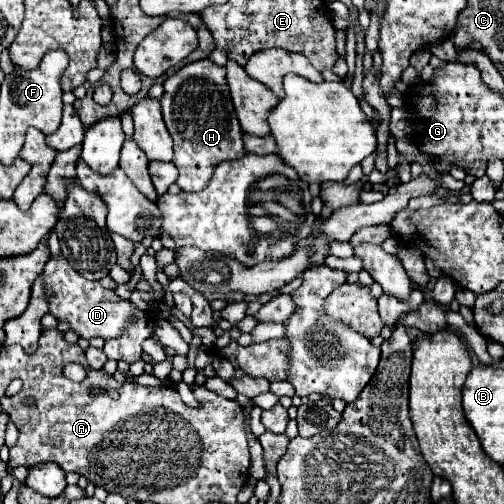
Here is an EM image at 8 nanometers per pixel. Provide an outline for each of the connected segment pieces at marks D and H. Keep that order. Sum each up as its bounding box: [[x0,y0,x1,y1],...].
[[41,255,139,341],[161,59,245,191]]

